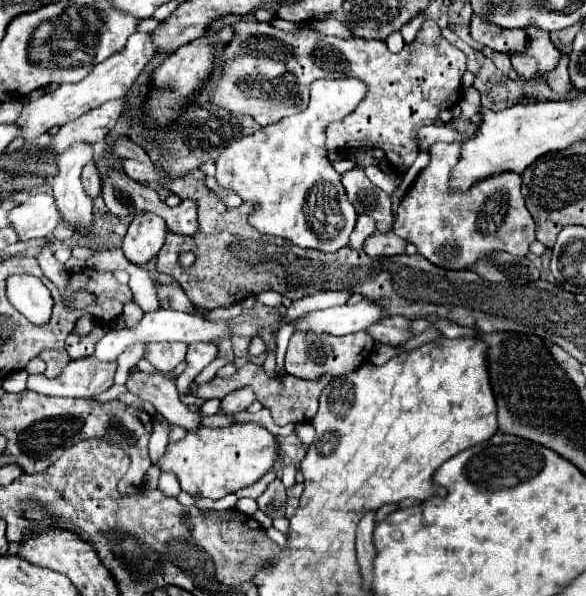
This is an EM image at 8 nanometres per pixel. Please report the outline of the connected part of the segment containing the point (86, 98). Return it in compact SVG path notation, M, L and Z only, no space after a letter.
M151 32L131 34L127 40L127 48L115 52L105 62L95 64L95 68L81 82L61 84L55 92L45 94L39 100L29 102L23 108L21 116L17 118L17 124L23 128L23 138L27 142L33 142L39 134L47 132L53 126L63 126L63 124L79 118L81 114L89 112L91 108L97 108L97 106L101 106L109 100L115 100L115 98L123 98L125 92L131 90L131 86L135 84L135 80L143 72L143 68L149 64L149 60L155 58L155 54L157 52L155 52L155 44L151 40Z

